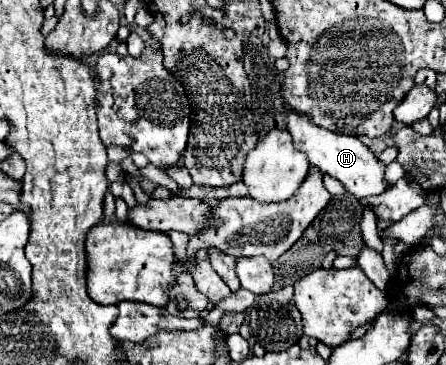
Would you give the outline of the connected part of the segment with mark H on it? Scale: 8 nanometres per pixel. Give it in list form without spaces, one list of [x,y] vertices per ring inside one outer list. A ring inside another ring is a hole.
[[[285,105],[285,115],[287,115],[287,131],[293,135],[295,149],[303,151],[313,167],[339,179],[343,183],[343,187],[359,199],[379,195],[379,193],[383,193],[383,189],[387,189],[387,183],[383,181],[385,165],[357,137],[341,135],[341,133],[333,133],[329,129],[317,127],[307,115],[301,115],[299,111],[291,109],[289,105]]]

